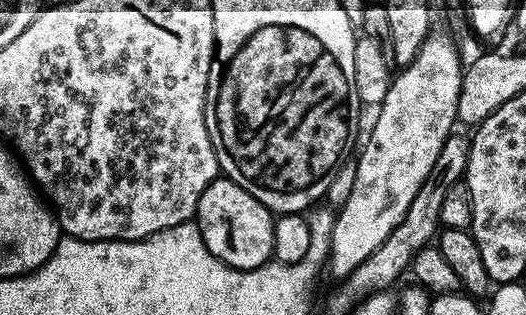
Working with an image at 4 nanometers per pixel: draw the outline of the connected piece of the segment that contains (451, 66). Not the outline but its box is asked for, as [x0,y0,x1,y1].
[328,33,464,280]

